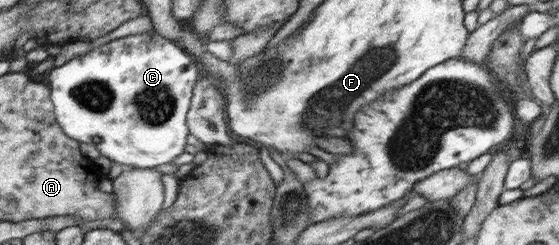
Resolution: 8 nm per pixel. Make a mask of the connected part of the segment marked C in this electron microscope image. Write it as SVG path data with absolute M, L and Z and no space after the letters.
M155 30L114 39L96 47L86 56L52 68L50 88L57 122L70 138L95 144L99 152L124 168L154 168L170 164L186 152L186 110L190 92L198 78L198 68L182 46Z

